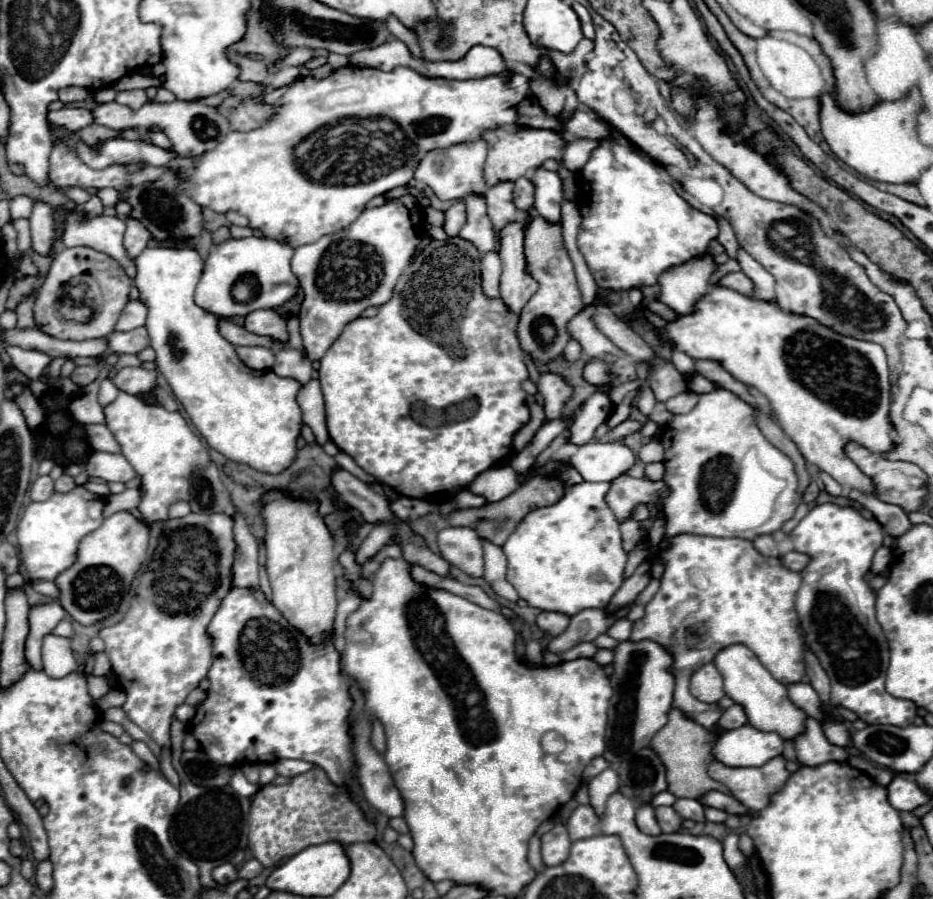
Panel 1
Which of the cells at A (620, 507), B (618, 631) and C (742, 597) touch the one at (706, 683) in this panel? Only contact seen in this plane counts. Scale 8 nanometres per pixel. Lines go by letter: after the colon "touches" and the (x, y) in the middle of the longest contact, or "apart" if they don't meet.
A: apart
B: apart
C: touches (691, 692)

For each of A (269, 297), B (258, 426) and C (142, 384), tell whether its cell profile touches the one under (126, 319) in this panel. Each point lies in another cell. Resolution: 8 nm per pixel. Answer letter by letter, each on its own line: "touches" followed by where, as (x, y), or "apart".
A: apart
B: touches (147, 310)
C: apart

